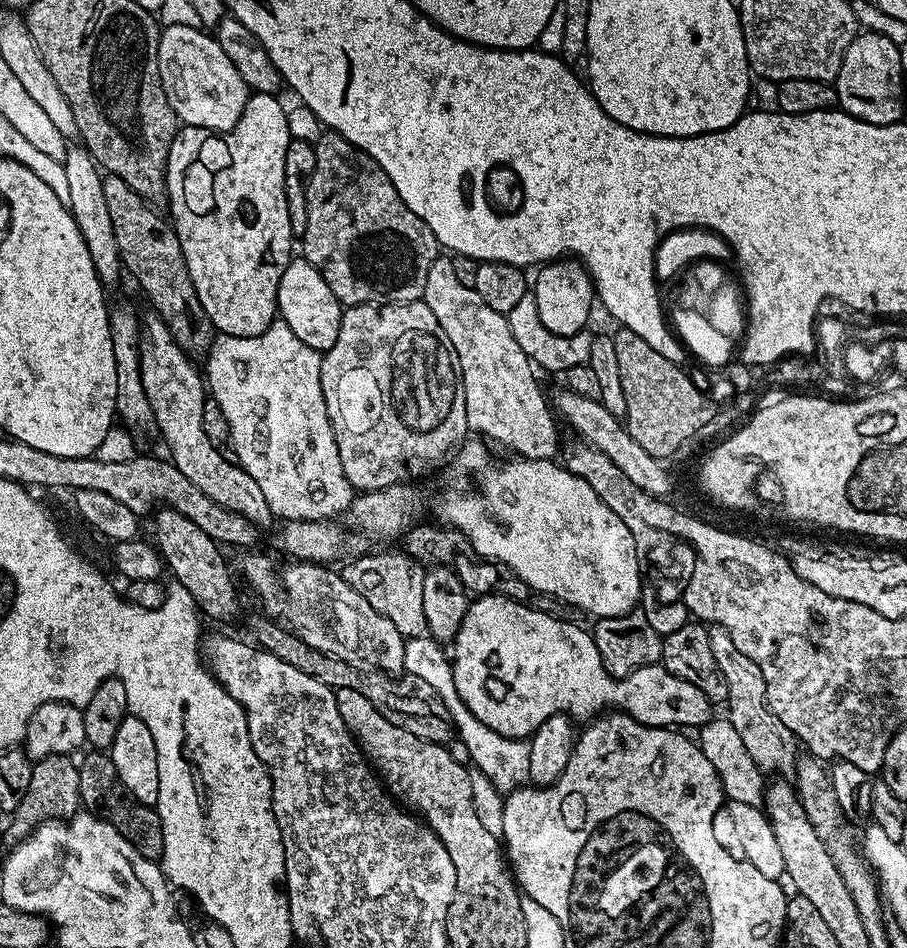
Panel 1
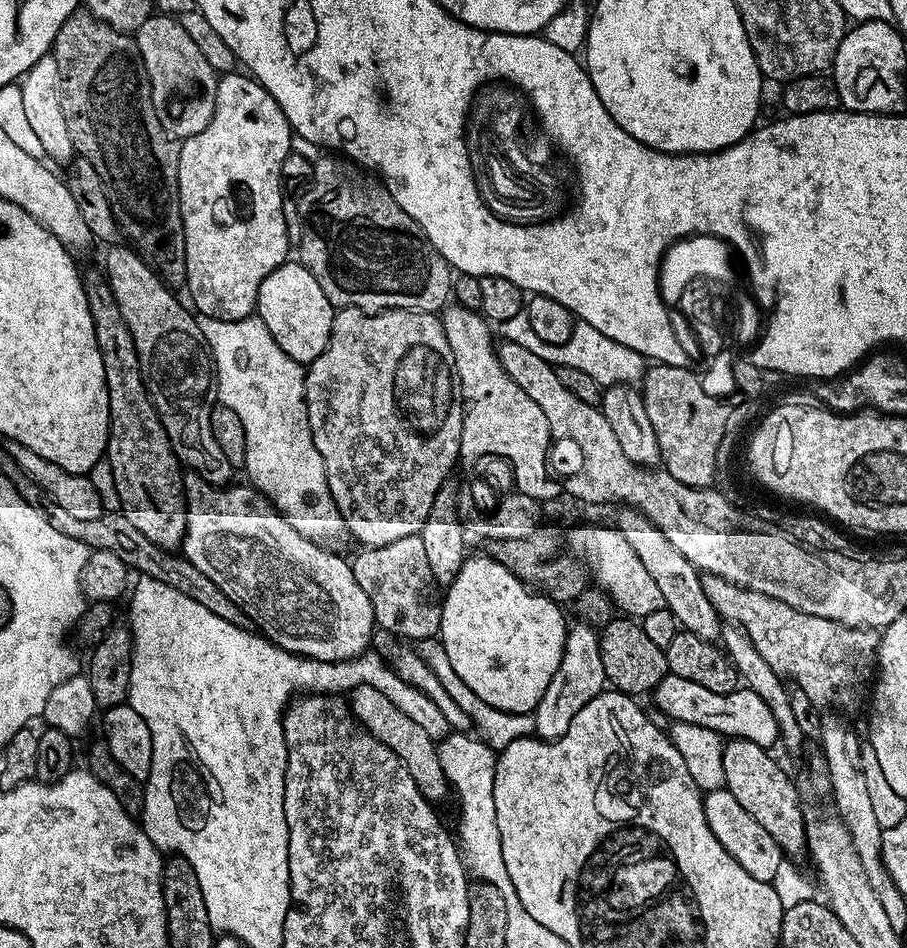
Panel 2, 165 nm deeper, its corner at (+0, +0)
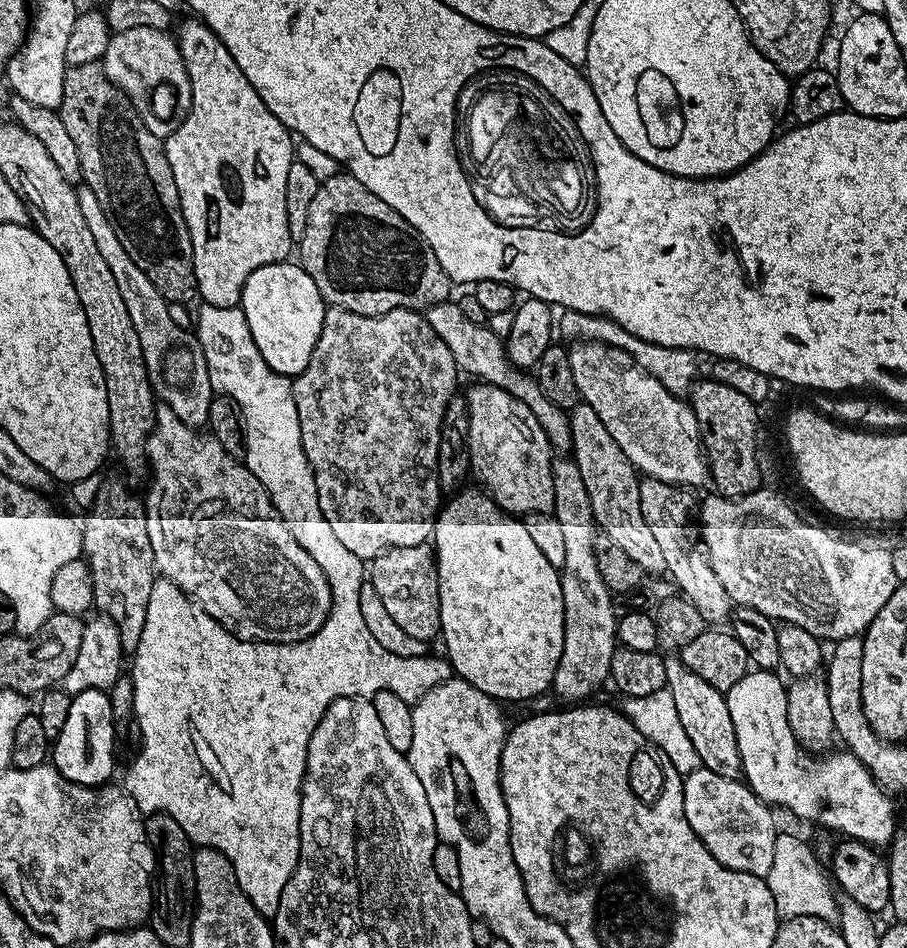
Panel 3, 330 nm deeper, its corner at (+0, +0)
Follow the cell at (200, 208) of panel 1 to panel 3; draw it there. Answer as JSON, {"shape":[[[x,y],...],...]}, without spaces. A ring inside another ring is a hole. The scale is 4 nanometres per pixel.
{"shape":[[[191,19],[182,21],[180,29],[178,29],[178,24],[174,32],[175,42],[180,48],[182,62],[186,66],[190,78],[192,90],[190,114],[182,122],[182,126],[178,126],[178,130],[174,130],[174,134],[170,134],[164,140],[164,149],[166,150],[166,158],[170,162],[170,170],[174,170],[174,182],[178,186],[178,194],[180,195],[180,209],[186,218],[186,226],[190,234],[192,257],[194,258],[194,278],[196,279],[196,291],[199,299],[210,306],[235,308],[242,298],[246,278],[250,278],[250,274],[254,274],[254,270],[258,270],[267,264],[287,261],[289,259],[288,251],[291,248],[293,251],[294,241],[288,229],[288,219],[286,218],[286,174],[290,171],[294,159],[294,136],[293,133],[289,132],[288,127],[268,109],[266,102],[262,102],[258,90],[254,90],[254,86],[250,86],[246,74],[242,74],[242,70],[238,70],[238,62],[234,62],[230,50],[226,50],[224,43],[204,25],[203,20]]]}

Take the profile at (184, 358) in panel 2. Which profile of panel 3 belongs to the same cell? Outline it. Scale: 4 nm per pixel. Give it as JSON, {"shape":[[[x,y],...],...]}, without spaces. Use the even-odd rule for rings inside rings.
{"shape":[[[86,186],[76,188],[78,206],[82,206],[89,229],[92,231],[95,244],[102,253],[106,266],[110,266],[110,274],[118,282],[118,290],[122,290],[122,298],[126,302],[126,310],[130,310],[130,322],[134,322],[134,330],[138,330],[138,342],[142,342],[142,354],[148,371],[148,381],[152,384],[152,395],[157,401],[165,404],[186,426],[200,430],[207,425],[210,414],[210,402],[214,395],[210,382],[210,370],[206,366],[206,354],[200,345],[200,337],[195,331],[183,328],[172,317],[173,309],[164,295],[161,294],[138,270],[138,262],[126,254],[126,246],[114,234],[114,226],[110,226],[110,218],[106,218],[106,210],[98,206],[98,198],[94,198],[94,190]]]}

